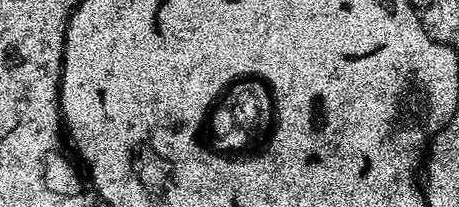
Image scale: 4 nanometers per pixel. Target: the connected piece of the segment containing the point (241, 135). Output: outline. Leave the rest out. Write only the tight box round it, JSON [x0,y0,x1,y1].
[193,72,281,164]

